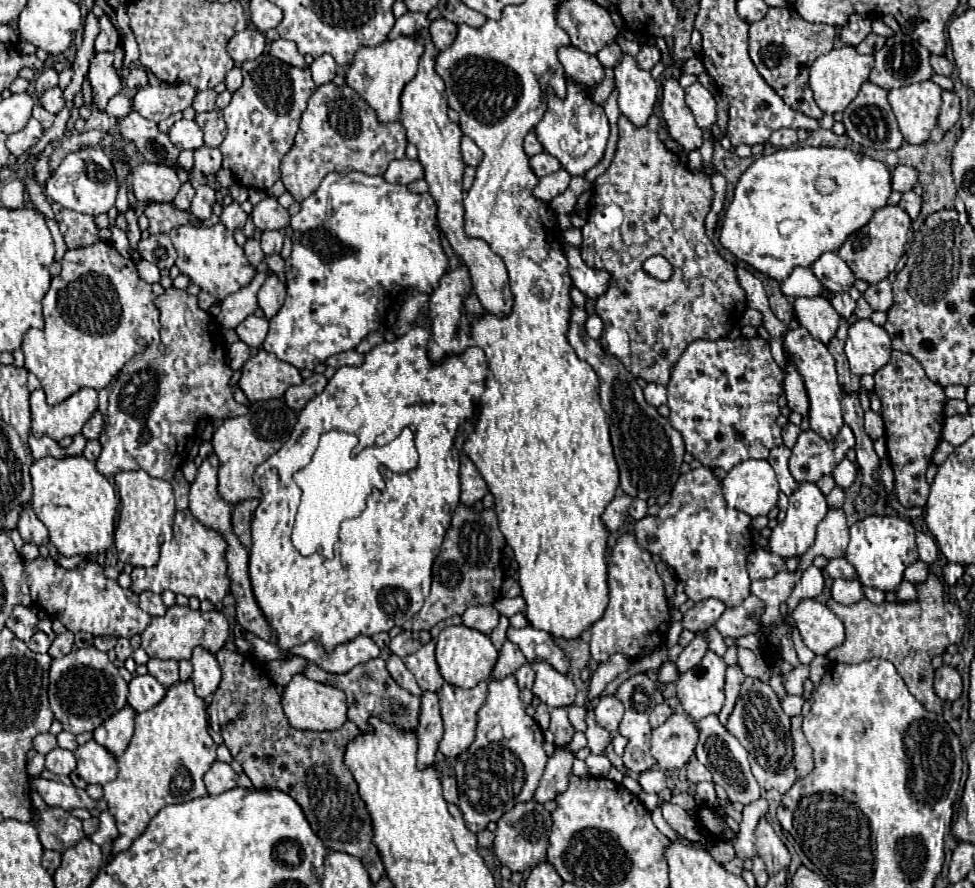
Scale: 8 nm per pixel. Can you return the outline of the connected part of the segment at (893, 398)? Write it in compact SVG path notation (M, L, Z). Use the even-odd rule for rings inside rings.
M903 351L891 353L891 363L881 367L875 375L875 393L881 399L881 415L885 421L885 441L891 467L895 471L895 497L903 507L925 505L929 497L929 485L925 481L927 465L941 441L943 407L947 397L943 387L929 381L921 363Z

